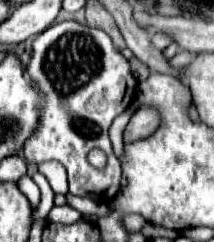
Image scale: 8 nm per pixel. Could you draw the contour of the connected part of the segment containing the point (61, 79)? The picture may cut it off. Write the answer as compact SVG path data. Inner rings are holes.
M62 21L40 33L32 43L28 75L46 91L46 107L42 107L38 135L28 139L24 147L24 159L34 165L58 161L68 171L72 195L90 197L102 203L112 201L118 193L120 161L112 151L108 129L114 117L124 113L134 99L136 79L130 73L130 63L102 29L76 21ZM94 147L100 147L108 155L104 171L92 169L86 159L88 151Z

